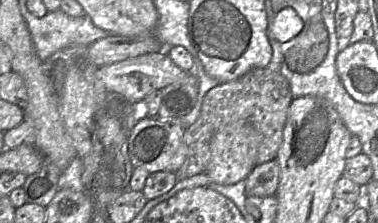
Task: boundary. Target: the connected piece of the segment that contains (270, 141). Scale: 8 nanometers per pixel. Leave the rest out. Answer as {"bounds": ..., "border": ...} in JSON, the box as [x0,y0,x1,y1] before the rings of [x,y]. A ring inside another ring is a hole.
{"bounds":[175,68,294,181],"border":[[[268,68],[251,69],[244,75],[211,88],[205,95],[199,118],[184,135],[188,145],[188,158],[182,168],[175,172],[178,181],[195,174],[204,173],[210,160],[210,143],[215,134],[224,127],[252,126],[262,135],[256,165],[276,159],[283,141],[283,130],[290,104],[294,99],[288,80],[279,72]]]}

